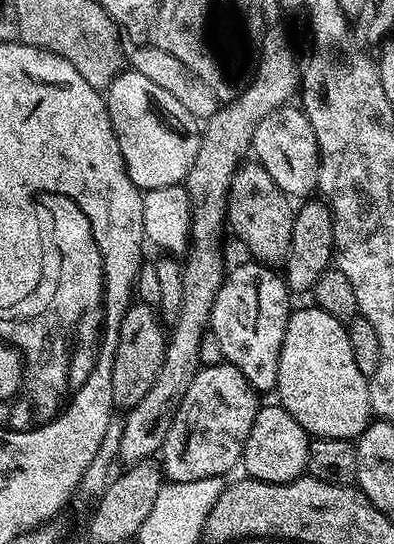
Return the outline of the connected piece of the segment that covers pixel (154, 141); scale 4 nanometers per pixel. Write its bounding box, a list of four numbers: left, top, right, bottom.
[106,69,202,192]

